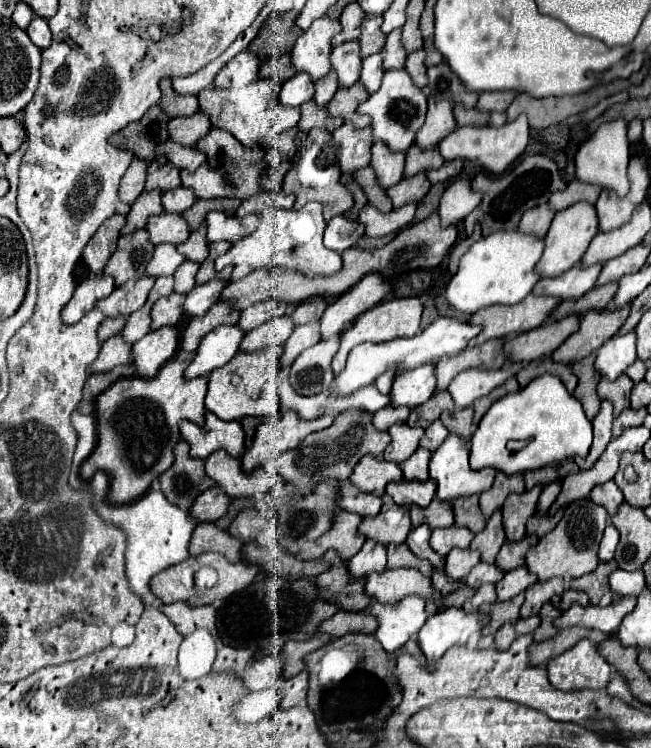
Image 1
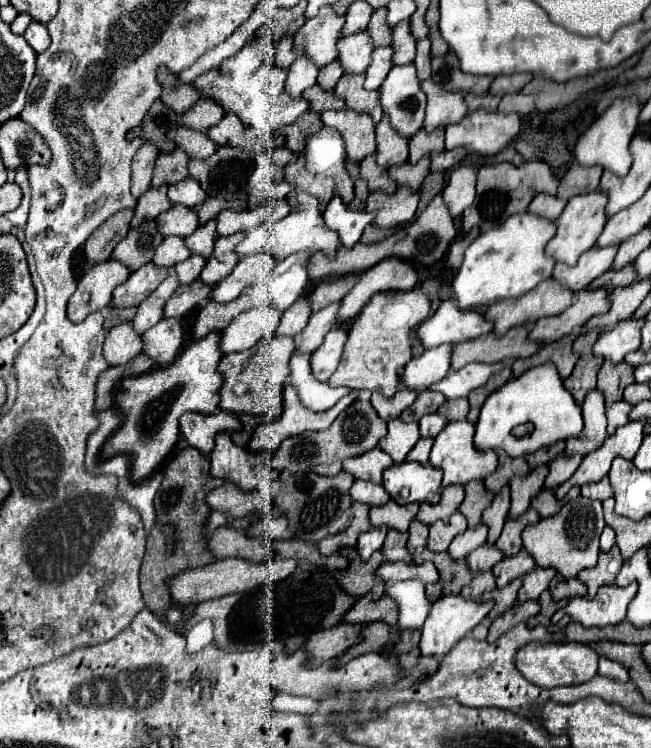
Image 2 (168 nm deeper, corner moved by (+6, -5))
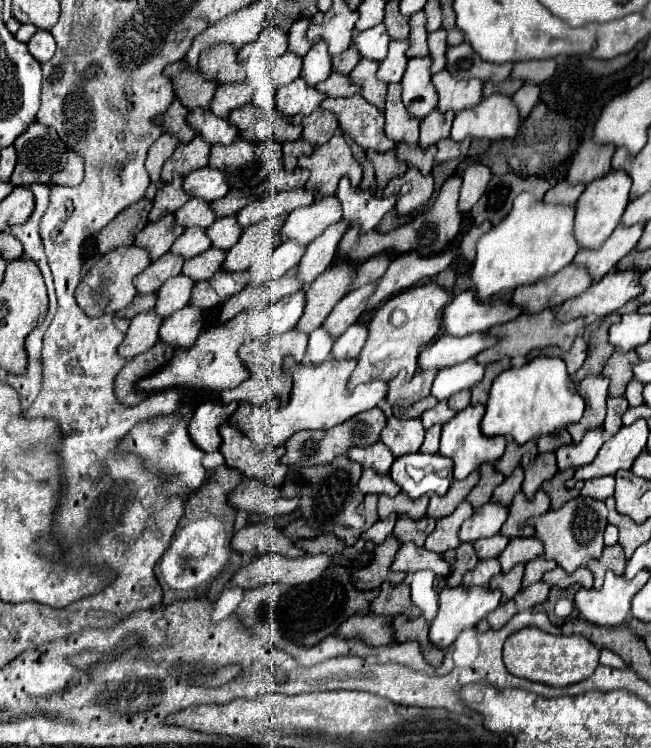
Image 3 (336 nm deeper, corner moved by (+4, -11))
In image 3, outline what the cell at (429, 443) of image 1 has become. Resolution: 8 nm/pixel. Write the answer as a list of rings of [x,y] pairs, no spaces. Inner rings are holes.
[[[442,400],[442,402],[438,402],[434,408],[426,410],[420,418],[422,418],[424,428],[430,428],[430,426],[434,426],[434,424],[446,424],[454,414],[456,414],[456,412],[448,406],[448,402]]]

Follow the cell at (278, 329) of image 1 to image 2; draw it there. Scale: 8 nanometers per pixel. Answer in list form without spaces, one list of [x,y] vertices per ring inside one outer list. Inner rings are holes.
[[[300,296],[280,318],[280,326],[276,336],[290,336],[294,338],[296,334],[302,332],[302,328],[308,324],[310,318],[310,306],[308,306],[308,298]]]

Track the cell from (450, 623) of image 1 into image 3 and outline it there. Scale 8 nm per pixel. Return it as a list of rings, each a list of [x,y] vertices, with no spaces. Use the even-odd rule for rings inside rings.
[[[466,586],[444,588],[440,592],[440,608],[438,608],[438,614],[432,620],[432,624],[430,624],[430,640],[436,646],[448,648],[464,628],[472,628],[482,618],[486,618],[500,604],[500,596],[502,594],[498,590],[492,590],[492,588],[466,588]]]

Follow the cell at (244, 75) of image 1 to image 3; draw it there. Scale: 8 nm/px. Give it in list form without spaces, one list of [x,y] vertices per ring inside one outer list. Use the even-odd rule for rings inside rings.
[[[268,26],[260,32],[260,36],[244,44],[242,50],[238,50],[238,60],[250,60],[250,58],[276,58],[282,56],[288,50],[288,34],[282,32],[278,26]]]

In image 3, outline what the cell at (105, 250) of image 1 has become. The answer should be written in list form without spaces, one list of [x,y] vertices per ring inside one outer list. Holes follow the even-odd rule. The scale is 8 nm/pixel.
[[[142,198],[138,204],[130,204],[118,220],[112,220],[100,234],[98,234],[98,250],[100,254],[106,254],[118,246],[128,246],[134,242],[136,234],[148,224],[148,212],[152,208],[152,202]]]

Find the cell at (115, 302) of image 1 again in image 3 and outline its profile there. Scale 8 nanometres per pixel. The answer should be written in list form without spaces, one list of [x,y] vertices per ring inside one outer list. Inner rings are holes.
[[[164,254],[158,260],[154,260],[136,280],[136,288],[138,294],[150,294],[150,292],[158,292],[158,288],[170,278],[170,276],[178,276],[182,272],[182,264],[184,258],[178,254]]]

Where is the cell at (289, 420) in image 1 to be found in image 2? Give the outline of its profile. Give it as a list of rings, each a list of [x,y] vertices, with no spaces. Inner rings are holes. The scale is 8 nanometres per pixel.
[[[284,386],[284,412],[282,412],[282,416],[256,428],[254,436],[248,442],[248,450],[250,452],[260,452],[260,450],[272,452],[280,446],[280,442],[284,438],[290,438],[294,434],[302,434],[306,430],[324,430],[354,400],[356,400],[356,394],[350,394],[350,396],[344,396],[336,406],[332,406],[326,412],[312,412],[300,404],[292,386]]]

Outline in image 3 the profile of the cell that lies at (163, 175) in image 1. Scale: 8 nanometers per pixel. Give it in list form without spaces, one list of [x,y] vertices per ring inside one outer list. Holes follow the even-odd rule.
[[[194,136],[194,140],[190,140],[188,144],[180,144],[174,150],[174,154],[166,160],[166,164],[162,168],[162,180],[170,182],[172,176],[176,176],[176,174],[188,176],[190,172],[206,166],[210,148],[212,146],[206,144],[206,140],[200,140],[200,136]]]

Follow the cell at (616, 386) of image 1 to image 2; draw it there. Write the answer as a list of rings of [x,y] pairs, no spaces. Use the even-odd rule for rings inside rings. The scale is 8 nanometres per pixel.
[[[604,362],[604,366],[598,372],[598,390],[606,398],[606,406],[612,406],[614,402],[622,400],[622,388],[634,382],[634,370],[628,368],[626,362],[620,362],[618,366],[612,366],[610,362]]]

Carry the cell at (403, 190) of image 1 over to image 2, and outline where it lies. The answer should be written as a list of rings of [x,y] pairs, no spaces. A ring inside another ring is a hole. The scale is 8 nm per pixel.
[[[424,156],[418,160],[418,164],[402,164],[398,168],[392,168],[388,176],[398,184],[398,186],[408,186],[412,192],[418,192],[424,178],[430,174],[430,158]]]

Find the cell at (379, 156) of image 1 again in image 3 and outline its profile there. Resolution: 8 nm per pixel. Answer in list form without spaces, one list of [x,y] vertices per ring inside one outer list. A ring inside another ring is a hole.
[[[400,82],[388,84],[388,96],[386,96],[386,136],[396,140],[396,142],[408,142],[408,144],[416,144],[418,142],[418,126],[420,120],[410,116],[410,112],[406,112],[406,106],[402,104],[402,88]]]

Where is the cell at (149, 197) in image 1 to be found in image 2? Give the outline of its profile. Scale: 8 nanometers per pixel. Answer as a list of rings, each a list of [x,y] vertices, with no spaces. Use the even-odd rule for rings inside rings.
[[[166,186],[150,188],[148,194],[138,198],[130,228],[136,228],[136,226],[140,226],[146,220],[154,220],[158,214],[162,214],[168,208],[170,208],[170,202],[166,204]]]

